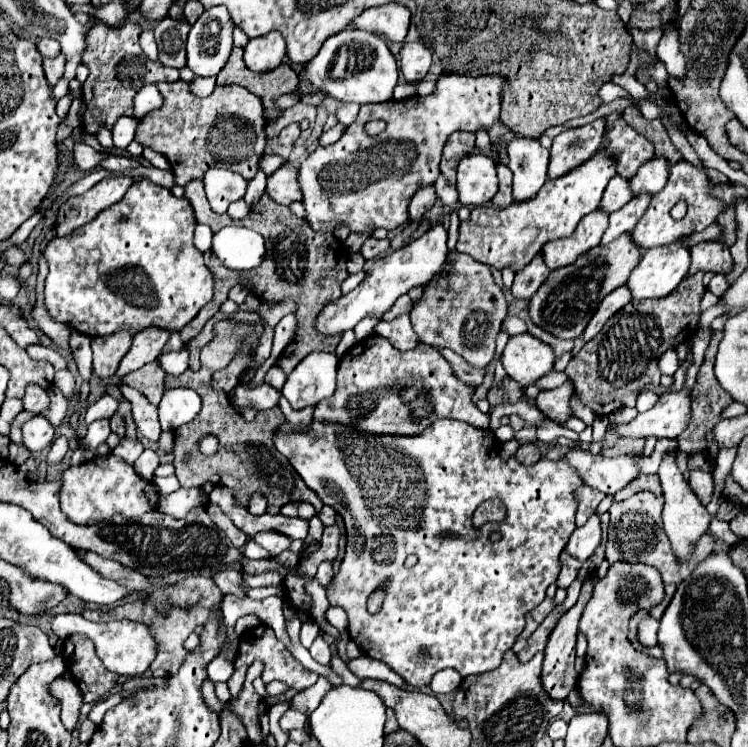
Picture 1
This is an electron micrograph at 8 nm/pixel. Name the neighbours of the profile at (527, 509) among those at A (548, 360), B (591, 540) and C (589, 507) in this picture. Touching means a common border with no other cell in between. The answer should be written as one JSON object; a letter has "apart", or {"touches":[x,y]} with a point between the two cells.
{"A":"apart","B":{"touches":[568,538]},"C":{"touches":[576,504]}}

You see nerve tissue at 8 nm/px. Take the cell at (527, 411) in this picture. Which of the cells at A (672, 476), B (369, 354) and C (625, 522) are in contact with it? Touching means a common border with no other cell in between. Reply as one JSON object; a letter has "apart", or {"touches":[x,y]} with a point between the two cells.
{"A":"apart","B":{"touches":[489,420]},"C":"apart"}

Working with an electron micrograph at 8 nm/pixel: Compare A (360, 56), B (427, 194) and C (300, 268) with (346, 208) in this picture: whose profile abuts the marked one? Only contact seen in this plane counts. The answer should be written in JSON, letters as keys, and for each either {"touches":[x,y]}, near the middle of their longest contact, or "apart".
{"A":{"touches":[377,102]},"B":{"touches":[413,196]},"C":{"touches":[317,231]}}

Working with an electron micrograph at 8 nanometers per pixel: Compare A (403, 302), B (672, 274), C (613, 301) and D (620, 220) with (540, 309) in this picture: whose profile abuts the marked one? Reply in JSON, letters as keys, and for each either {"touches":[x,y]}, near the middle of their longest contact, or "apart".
{"A":"apart","B":{"touches":[636,266]},"C":{"touches":[599,304]},"D":{"touches":[615,238]}}

